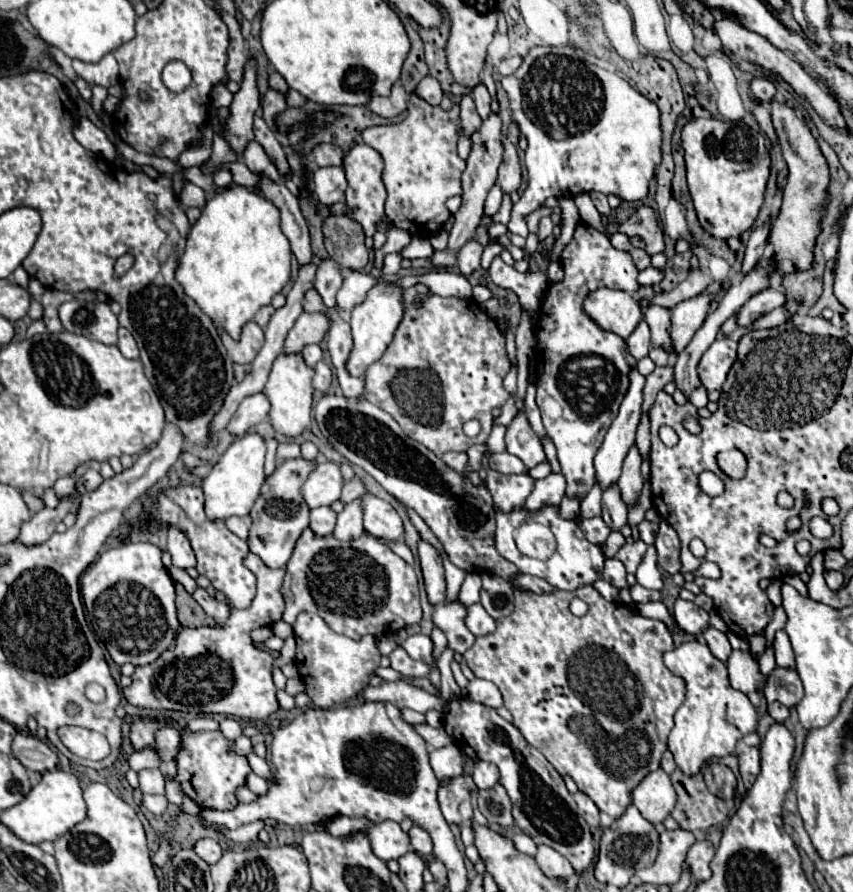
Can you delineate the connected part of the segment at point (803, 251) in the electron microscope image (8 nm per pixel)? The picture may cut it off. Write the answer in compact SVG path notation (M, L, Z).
M772 101L772 121L774 129L778 133L782 155L788 165L788 179L782 195L782 207L776 219L772 219L772 231L770 231L770 243L774 245L774 259L790 259L796 269L808 269L814 261L814 237L820 233L820 217L824 213L824 205L828 201L828 163L824 155L818 149L816 139L812 137L810 129L802 119L796 117L794 109L786 103Z

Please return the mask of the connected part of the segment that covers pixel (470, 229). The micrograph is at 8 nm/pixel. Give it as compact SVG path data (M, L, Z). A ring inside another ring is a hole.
M490 113L490 117L482 123L482 127L474 133L474 145L472 145L472 151L470 151L470 157L468 157L468 165L462 173L462 205L460 209L454 213L454 225L452 229L448 231L448 245L446 249L434 249L430 261L436 269L450 269L456 265L456 255L458 251L470 241L474 239L474 231L480 223L480 217L484 215L484 201L486 201L486 195L488 191L492 189L492 185L496 183L496 173L498 173L498 165L502 161L502 121L500 121L500 115L494 115Z

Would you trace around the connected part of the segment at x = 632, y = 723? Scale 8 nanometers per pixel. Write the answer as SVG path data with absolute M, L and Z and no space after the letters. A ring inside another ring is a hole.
M590 585L576 591L558 589L546 595L536 595L532 591L516 591L514 595L514 611L496 621L494 633L478 637L464 653L464 661L476 677L492 681L502 691L504 707L512 713L512 725L522 737L536 747L562 777L570 775L578 789L594 799L600 811L618 819L632 803L634 787L638 787L648 773L658 769L660 757L666 751L662 739L668 741L668 733L674 725L672 715L684 699L682 679L672 675L662 661L664 651L674 647L672 635L662 621L642 617L636 609L622 603L606 601ZM574 597L588 603L588 613L584 617L570 613L568 605Z

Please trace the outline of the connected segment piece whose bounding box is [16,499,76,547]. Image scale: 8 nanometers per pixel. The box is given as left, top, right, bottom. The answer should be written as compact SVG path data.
M64 499L58 503L56 509L42 509L40 513L36 513L28 523L22 525L20 535L16 537L18 543L22 543L24 547L34 547L38 543L46 543L46 539L50 539L50 535L56 529L56 523L64 519L66 513L74 511L76 503L70 499Z

